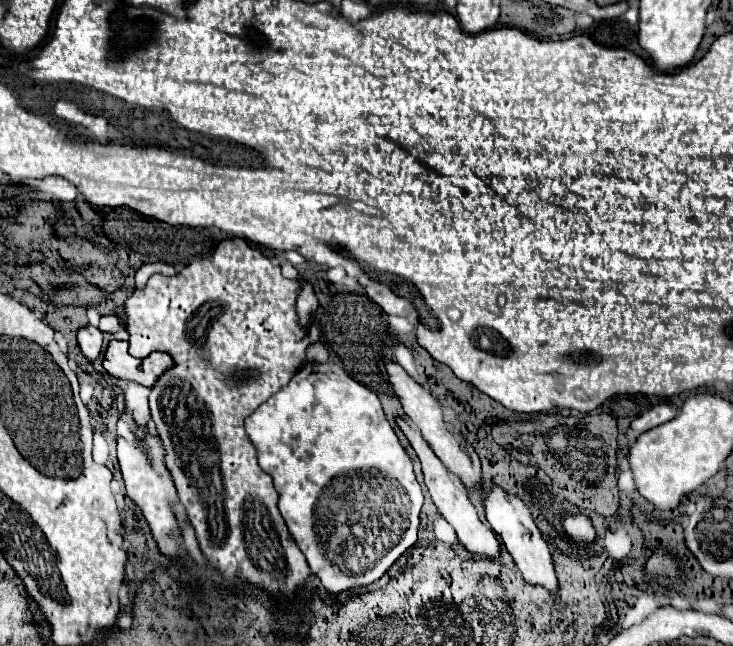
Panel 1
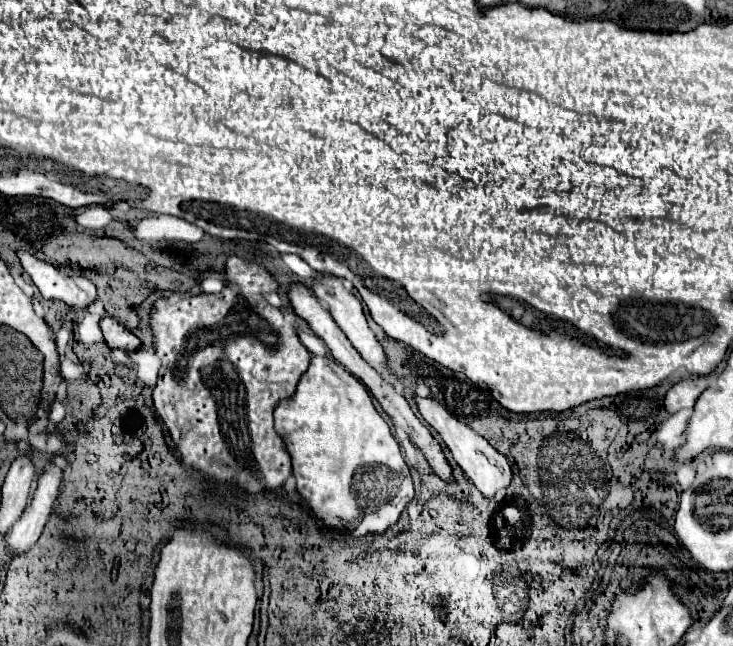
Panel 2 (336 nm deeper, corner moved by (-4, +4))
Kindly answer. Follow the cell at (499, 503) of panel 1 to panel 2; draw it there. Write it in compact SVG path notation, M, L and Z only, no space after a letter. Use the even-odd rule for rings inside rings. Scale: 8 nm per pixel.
M415 396L417 400L417 406L419 406L419 412L421 416L425 418L425 422L429 426L433 426L441 440L447 444L447 448L451 450L455 462L463 468L465 476L477 486L477 490L485 496L485 498L493 498L499 490L505 490L509 488L511 484L511 478L513 478L513 472L511 472L511 464L507 462L507 458L503 454L499 454L495 448L489 448L489 442L479 436L477 432L473 432L469 426L465 426L463 422L459 422L455 416L451 416L441 404L437 404L435 400L431 398L419 398Z

